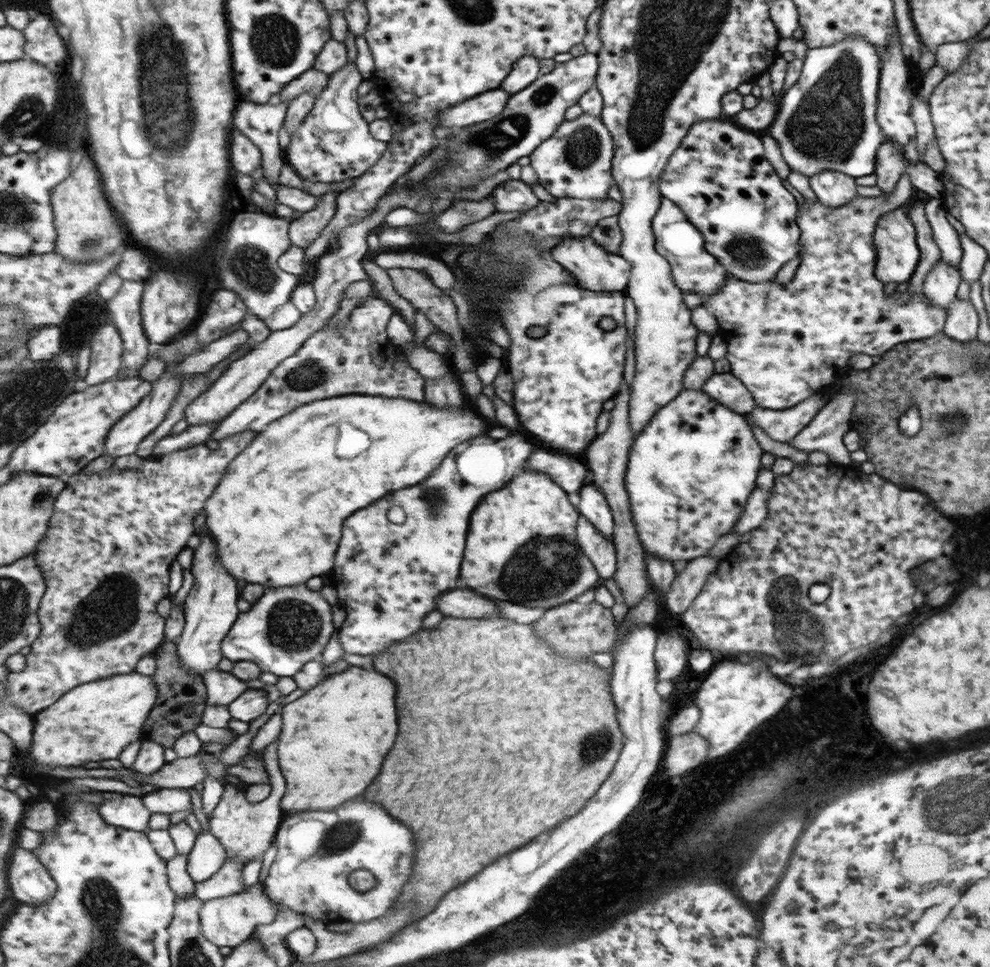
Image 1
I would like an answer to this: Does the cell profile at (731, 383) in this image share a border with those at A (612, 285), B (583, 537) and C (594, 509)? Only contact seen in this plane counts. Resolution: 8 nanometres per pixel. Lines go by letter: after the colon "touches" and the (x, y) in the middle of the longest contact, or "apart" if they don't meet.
A: apart
B: apart
C: apart

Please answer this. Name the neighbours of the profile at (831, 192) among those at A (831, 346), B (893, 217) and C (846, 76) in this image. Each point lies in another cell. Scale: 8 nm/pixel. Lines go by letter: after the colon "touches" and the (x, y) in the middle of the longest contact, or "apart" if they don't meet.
A: touches (837, 206)
B: apart
C: touches (833, 170)

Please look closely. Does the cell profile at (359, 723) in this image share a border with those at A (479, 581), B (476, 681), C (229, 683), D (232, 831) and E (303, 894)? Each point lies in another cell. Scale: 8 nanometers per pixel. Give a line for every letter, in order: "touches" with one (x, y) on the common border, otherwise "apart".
A: apart
B: touches (392, 679)
C: apart
D: touches (283, 776)
E: touches (324, 810)

